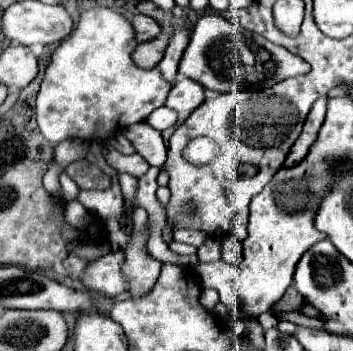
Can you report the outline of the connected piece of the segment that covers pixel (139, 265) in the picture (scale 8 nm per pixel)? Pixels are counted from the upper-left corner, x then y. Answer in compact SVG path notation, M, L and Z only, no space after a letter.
M136 207L132 213L132 221L134 221L134 233L132 233L132 241L126 247L126 261L124 261L124 273L130 281L128 291L134 297L142 297L146 295L154 283L158 281L160 275L160 267L162 263L156 261L154 257L146 255L146 235L144 235L144 225L146 225L148 213L142 207Z

